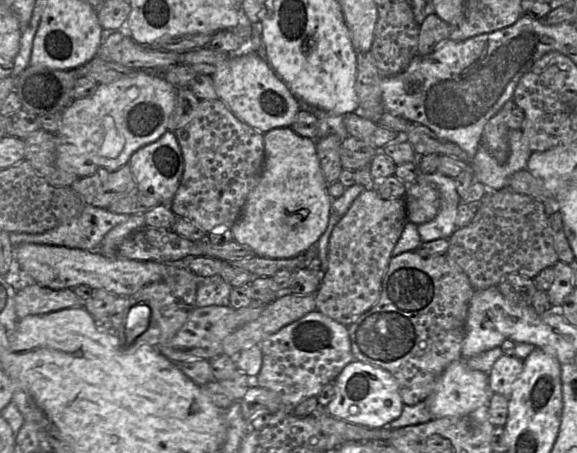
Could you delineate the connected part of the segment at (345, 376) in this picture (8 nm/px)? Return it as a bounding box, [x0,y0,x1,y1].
[325,360,404,428]

